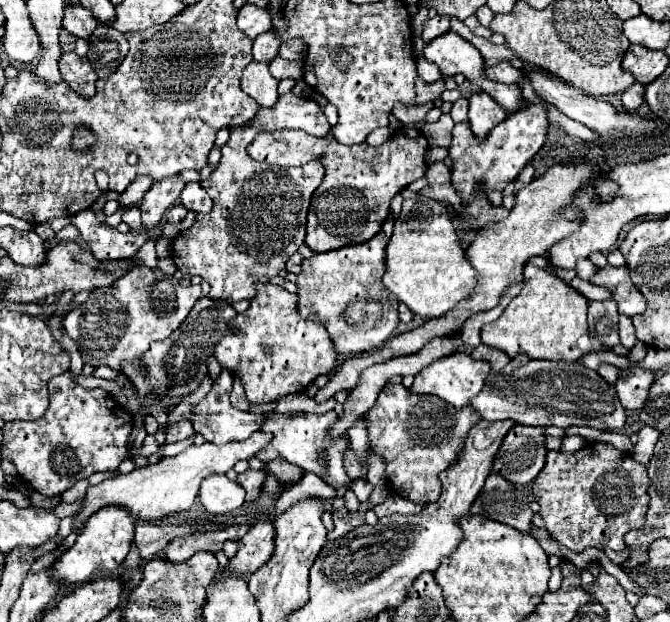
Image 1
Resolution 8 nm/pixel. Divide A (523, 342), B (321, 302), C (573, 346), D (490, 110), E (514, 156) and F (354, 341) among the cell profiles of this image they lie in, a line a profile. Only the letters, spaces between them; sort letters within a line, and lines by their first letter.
A C
B F
D
E

